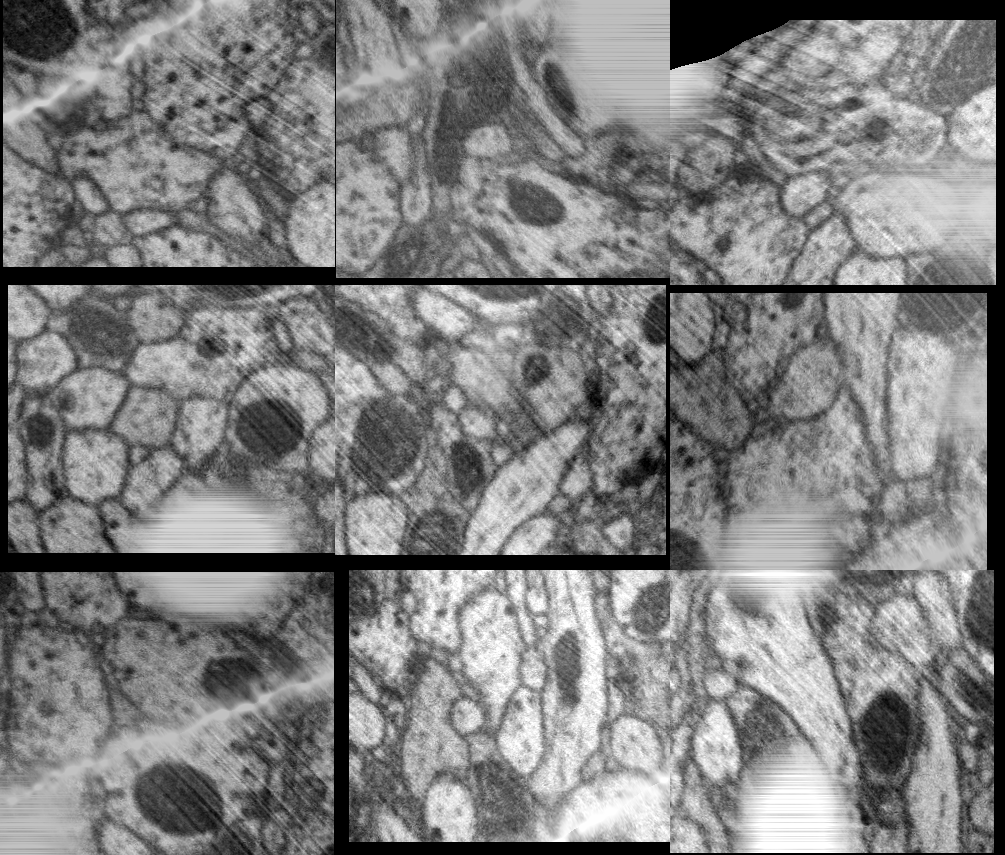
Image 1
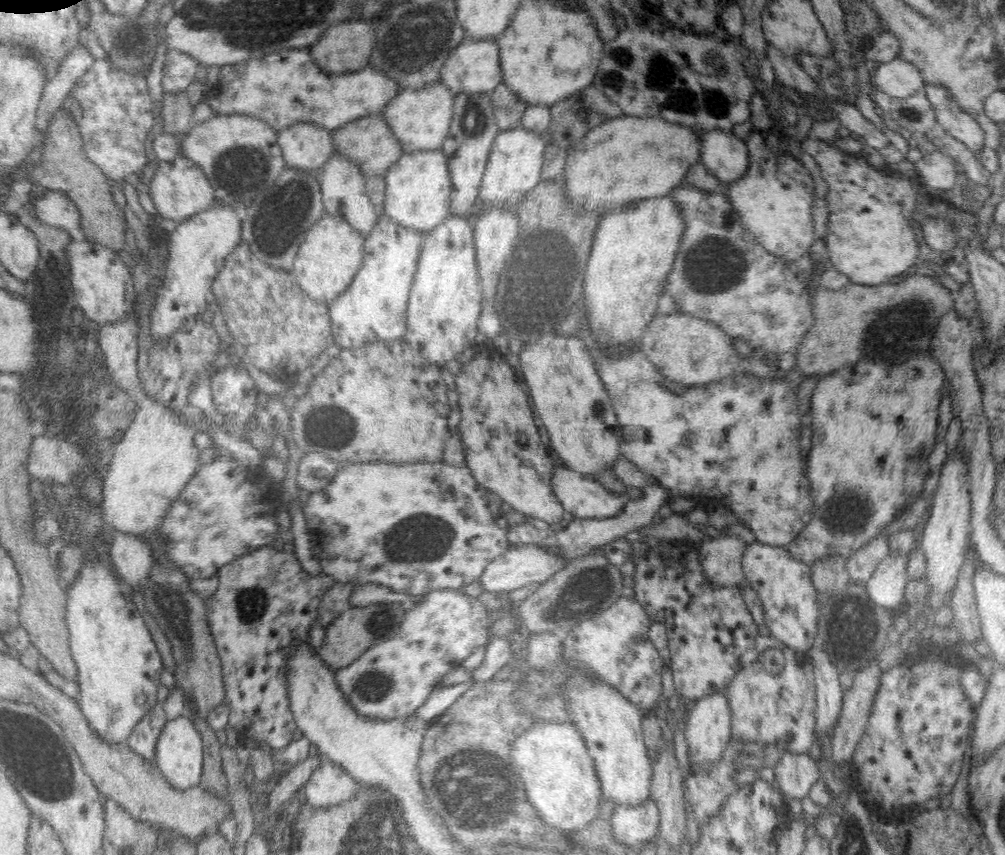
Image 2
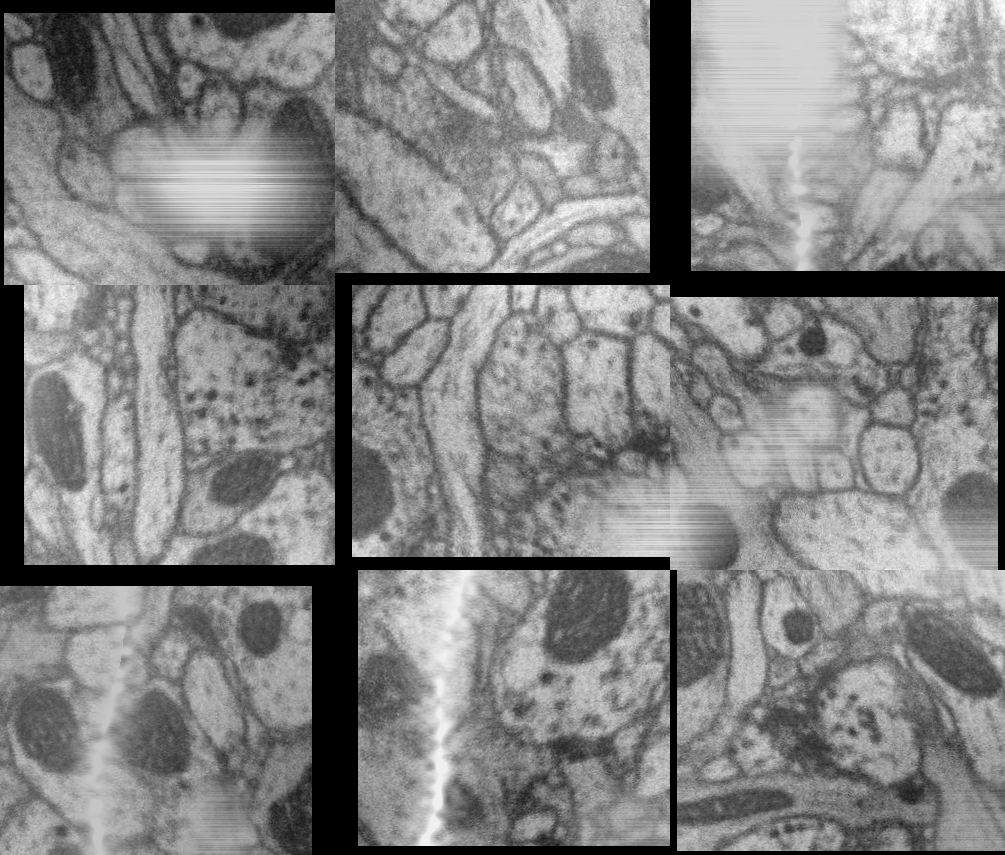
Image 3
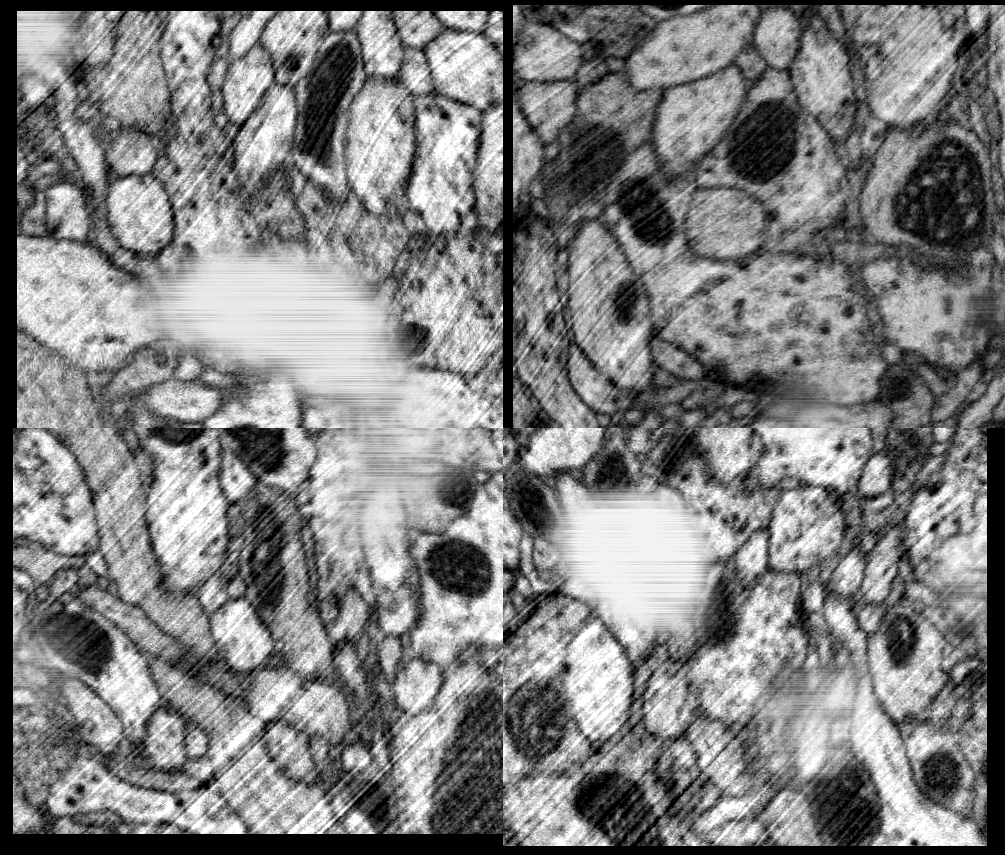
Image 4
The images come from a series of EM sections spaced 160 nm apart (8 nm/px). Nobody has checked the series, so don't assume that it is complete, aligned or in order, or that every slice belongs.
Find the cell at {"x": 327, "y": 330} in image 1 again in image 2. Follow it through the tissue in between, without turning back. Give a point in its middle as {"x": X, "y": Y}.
{"x": 178, "y": 72}

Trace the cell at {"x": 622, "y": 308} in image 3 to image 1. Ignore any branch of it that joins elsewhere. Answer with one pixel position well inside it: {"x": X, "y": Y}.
{"x": 96, "y": 463}

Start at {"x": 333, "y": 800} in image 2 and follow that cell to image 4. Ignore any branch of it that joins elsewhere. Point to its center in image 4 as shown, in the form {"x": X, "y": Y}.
{"x": 416, "y": 686}

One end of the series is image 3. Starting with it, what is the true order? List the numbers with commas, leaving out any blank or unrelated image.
3, 4, 2, 1

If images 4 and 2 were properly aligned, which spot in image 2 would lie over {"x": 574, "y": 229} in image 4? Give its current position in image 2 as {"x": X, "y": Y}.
{"x": 535, "y": 355}

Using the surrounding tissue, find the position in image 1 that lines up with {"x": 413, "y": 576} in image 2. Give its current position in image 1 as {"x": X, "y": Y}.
{"x": 513, "y": 307}

